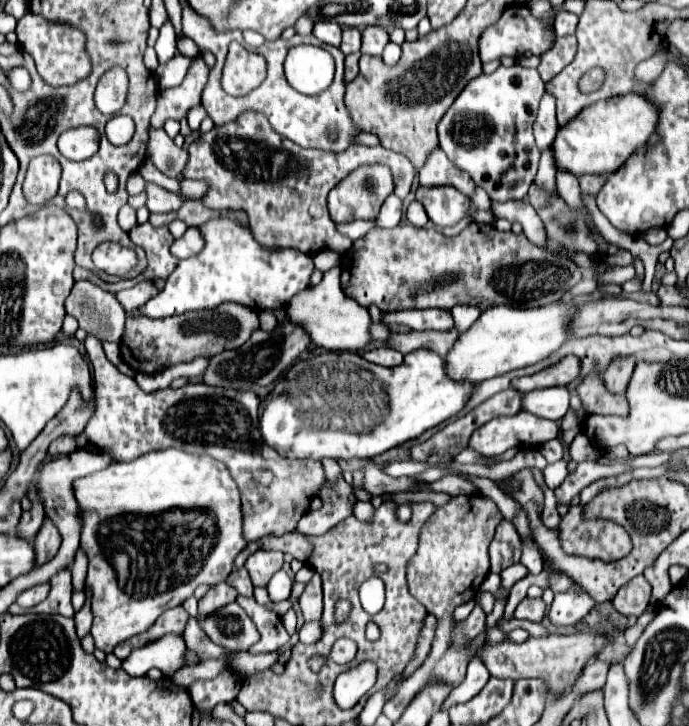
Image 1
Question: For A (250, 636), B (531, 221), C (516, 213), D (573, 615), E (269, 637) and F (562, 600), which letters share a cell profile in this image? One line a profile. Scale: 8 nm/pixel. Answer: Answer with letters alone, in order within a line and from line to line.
A
B C
D F
E

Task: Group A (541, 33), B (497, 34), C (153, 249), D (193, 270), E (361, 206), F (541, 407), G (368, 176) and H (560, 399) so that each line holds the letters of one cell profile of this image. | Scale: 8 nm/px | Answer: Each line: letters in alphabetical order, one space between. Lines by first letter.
A B
C
D
E G
F H

